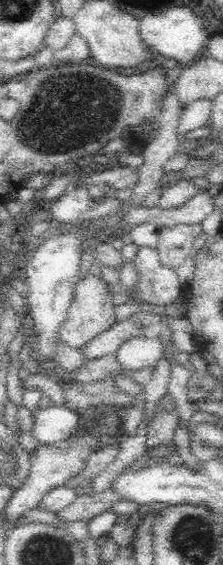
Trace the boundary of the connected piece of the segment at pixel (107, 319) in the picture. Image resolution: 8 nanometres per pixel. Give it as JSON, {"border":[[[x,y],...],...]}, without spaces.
{"border":[[[87,273],[76,287],[77,294],[73,296],[65,321],[61,325],[58,339],[70,348],[83,349],[95,337],[108,330],[116,321],[115,305],[112,294],[105,281],[99,275]]]}

